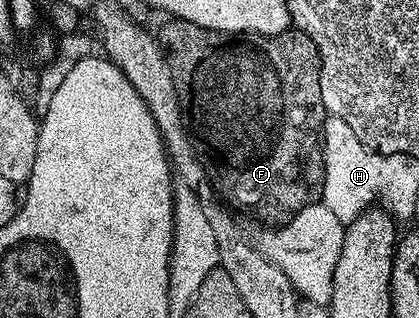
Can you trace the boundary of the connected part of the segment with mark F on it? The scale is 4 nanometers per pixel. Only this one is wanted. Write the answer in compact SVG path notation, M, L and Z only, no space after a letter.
M175 17L169 18L167 22L168 24L161 31L158 31L158 42L161 51L165 53L166 64L170 67L167 78L172 82L173 89L176 90L174 103L181 107L181 117L184 119L184 127L188 135L192 138L191 142L196 151L196 157L210 172L215 190L221 196L224 194L229 199L227 202L233 208L241 207L242 210L257 215L264 222L264 225L283 225L299 211L317 202L324 193L324 140L322 136L326 112L322 101L322 89L320 88L320 54L316 52L314 41L310 41L310 37L299 33L258 35L255 33L215 31Z

